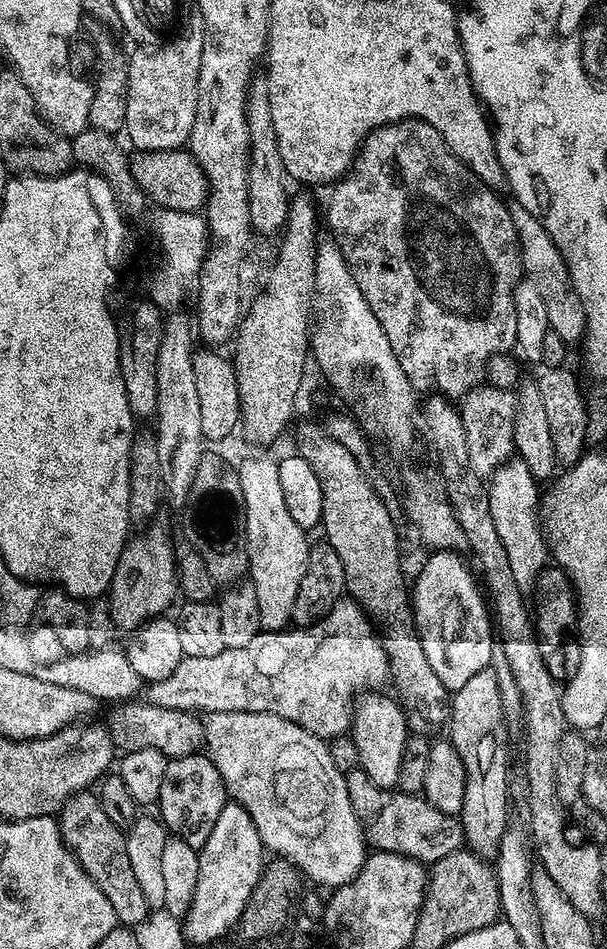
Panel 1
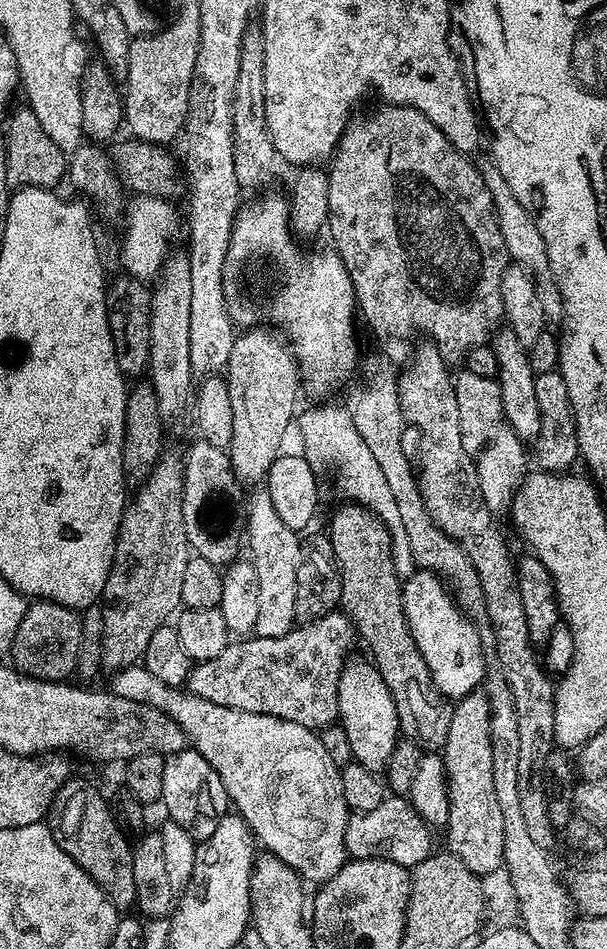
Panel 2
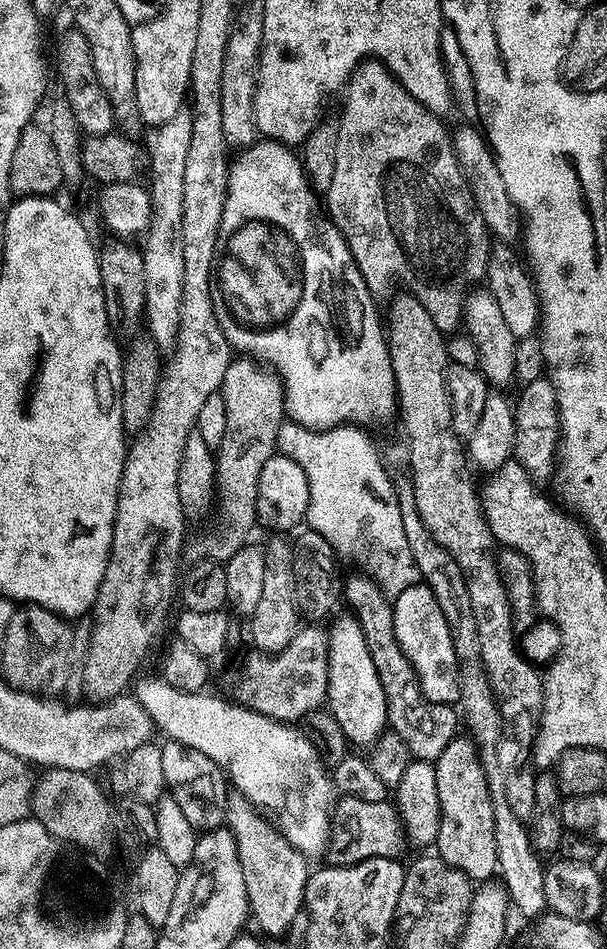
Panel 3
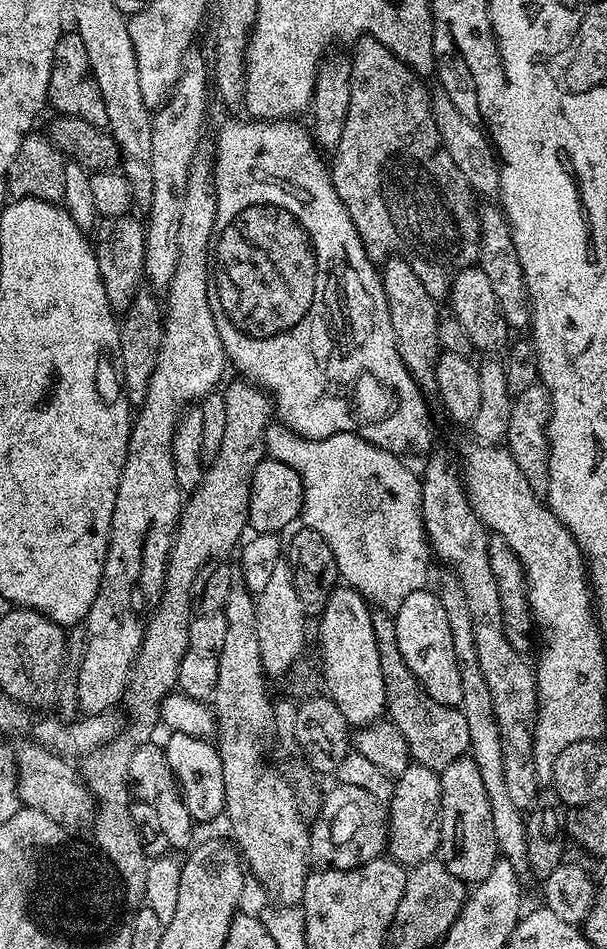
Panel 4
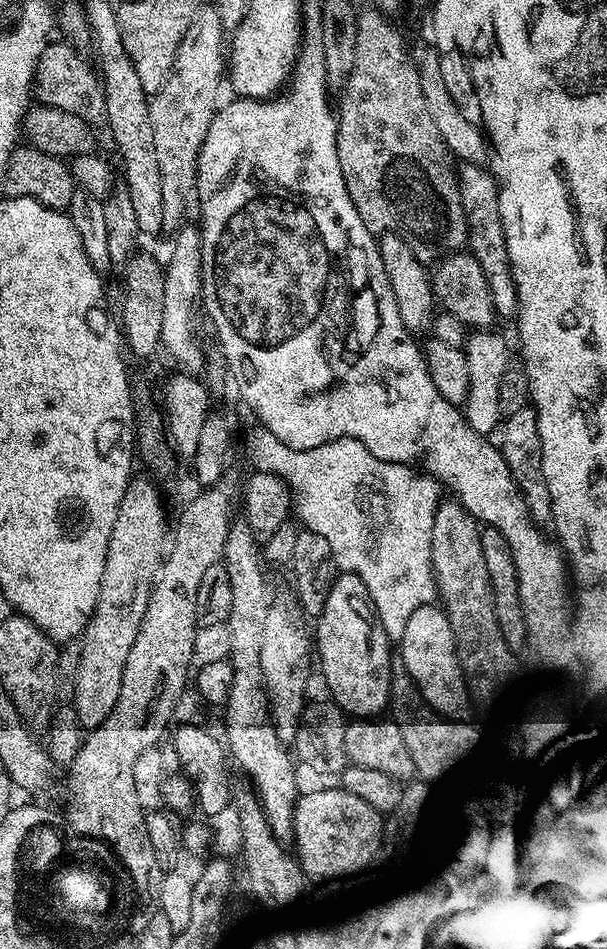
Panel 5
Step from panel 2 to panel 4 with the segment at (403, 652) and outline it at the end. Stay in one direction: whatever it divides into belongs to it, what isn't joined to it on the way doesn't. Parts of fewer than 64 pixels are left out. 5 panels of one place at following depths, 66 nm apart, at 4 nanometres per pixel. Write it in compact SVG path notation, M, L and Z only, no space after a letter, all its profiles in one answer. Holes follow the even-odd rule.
M373 611L372 625L378 646L378 666L382 670L387 719L396 724L398 730L402 730L402 738L406 738L406 746L415 763L437 770L450 766L450 762L468 752L470 729L466 726L466 718L459 707L451 708L442 702L434 702L418 678L414 678L410 666L406 666L402 658L402 650L398 650L396 621L389 613Z

